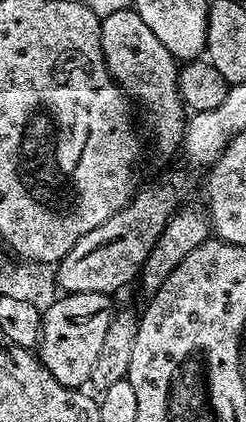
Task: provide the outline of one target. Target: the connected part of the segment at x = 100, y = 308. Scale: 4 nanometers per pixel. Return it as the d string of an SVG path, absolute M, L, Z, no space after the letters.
M68 293L60 296L41 317L41 339L35 354L43 366L59 381L68 387L84 388L89 383L91 368L99 357L99 349L107 337L107 325L111 325L115 314L112 298L103 293Z

